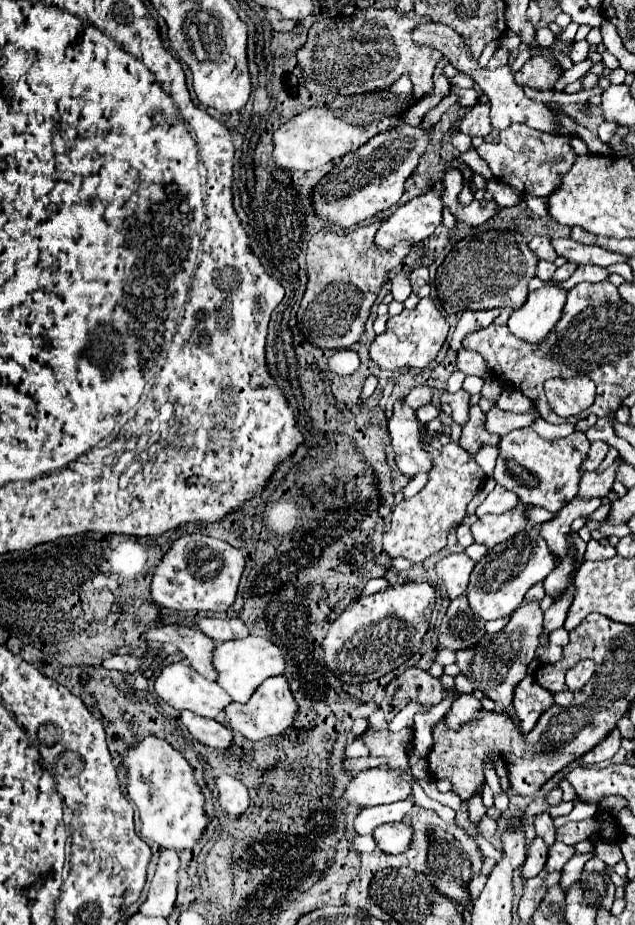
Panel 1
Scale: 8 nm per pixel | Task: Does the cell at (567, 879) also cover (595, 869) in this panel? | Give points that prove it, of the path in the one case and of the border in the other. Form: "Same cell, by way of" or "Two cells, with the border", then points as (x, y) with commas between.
Two cells, with the border (580, 880), (582, 871), (584, 870), (584, 865), (593, 857)

